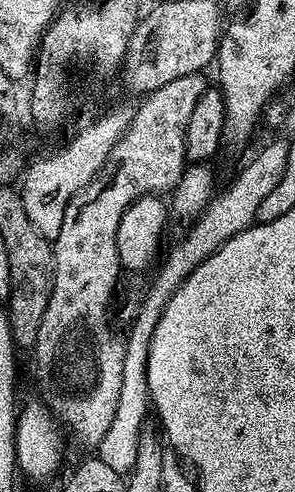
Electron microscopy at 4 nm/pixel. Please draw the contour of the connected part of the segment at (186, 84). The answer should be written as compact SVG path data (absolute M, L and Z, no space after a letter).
M197 73L169 80L169 84L157 88L140 101L143 103L139 110L137 106L132 113L127 130L113 144L99 173L86 188L69 200L61 220L61 230L53 239L55 275L51 281L49 304L45 308L45 316L41 316L41 328L37 328L37 340L33 347L35 378L39 381L42 405L50 411L51 418L71 433L73 441L83 446L99 447L105 432L109 432L109 424L113 424L113 412L117 412L117 400L121 396L121 372L125 372L127 344L120 335L118 338L111 331L111 318L107 315L121 275L117 256L117 224L121 224L121 216L138 198L166 195L174 191L181 180L187 162L185 128L189 124L193 104L197 104L209 86L203 77L202 73Z

